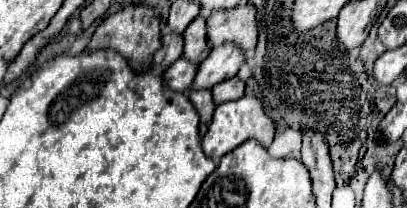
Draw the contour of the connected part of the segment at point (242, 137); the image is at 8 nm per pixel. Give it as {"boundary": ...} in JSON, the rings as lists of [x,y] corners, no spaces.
{"boundary":[[[244,94],[238,100],[230,100],[230,102],[222,102],[216,106],[212,124],[208,128],[208,132],[202,138],[202,150],[206,156],[210,156],[212,160],[220,160],[224,154],[228,154],[230,150],[234,150],[236,146],[240,146],[242,142],[256,138],[262,146],[270,146],[276,134],[276,126],[274,120],[264,112],[262,102],[254,96],[254,94]]]}

